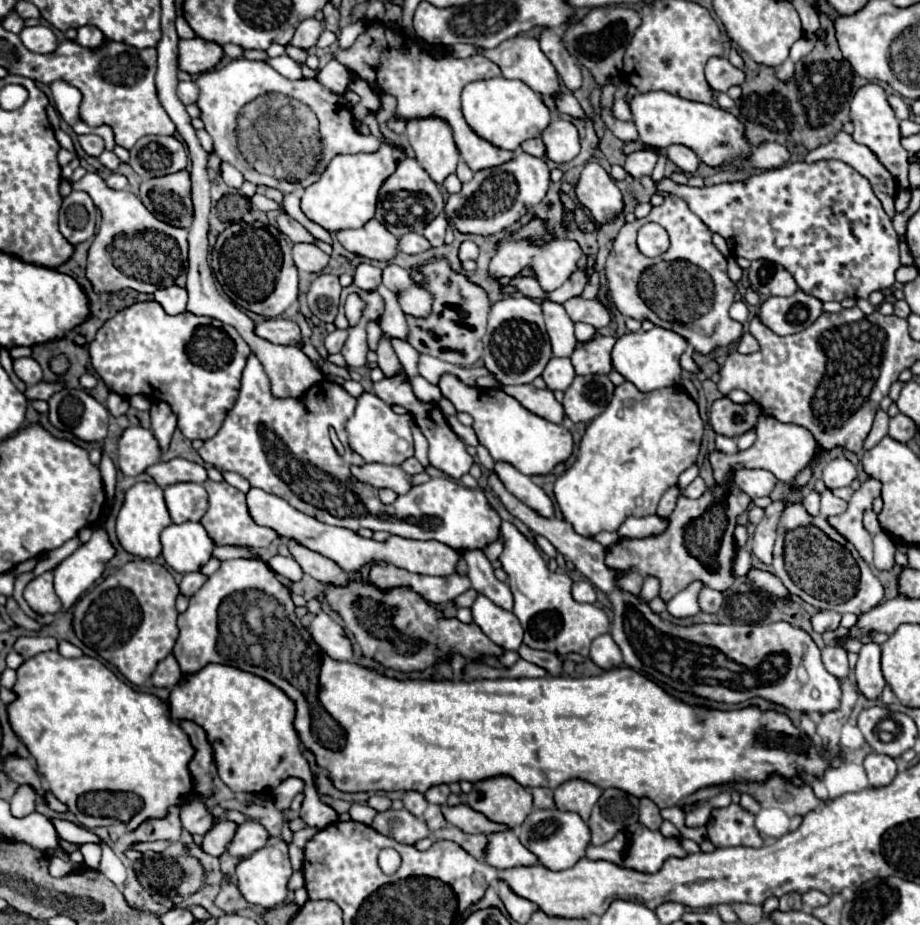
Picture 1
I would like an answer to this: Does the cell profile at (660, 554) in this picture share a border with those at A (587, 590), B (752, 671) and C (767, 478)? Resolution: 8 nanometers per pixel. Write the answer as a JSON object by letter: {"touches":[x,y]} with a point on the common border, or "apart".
{"A":"apart","B":{"touches":[620,577]},"C":{"touches":[741,490]}}

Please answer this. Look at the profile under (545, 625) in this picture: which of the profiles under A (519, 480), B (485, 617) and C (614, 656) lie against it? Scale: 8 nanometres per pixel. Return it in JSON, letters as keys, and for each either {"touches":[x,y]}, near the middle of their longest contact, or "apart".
{"A":"apart","B":{"touches":[520,624]},"C":{"touches":[592,641]}}

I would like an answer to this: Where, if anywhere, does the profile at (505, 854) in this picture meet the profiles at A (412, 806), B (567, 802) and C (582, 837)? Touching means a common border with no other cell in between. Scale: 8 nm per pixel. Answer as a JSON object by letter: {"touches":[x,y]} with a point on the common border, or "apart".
{"A":"apart","B":"apart","C":{"touches":[526,847]}}

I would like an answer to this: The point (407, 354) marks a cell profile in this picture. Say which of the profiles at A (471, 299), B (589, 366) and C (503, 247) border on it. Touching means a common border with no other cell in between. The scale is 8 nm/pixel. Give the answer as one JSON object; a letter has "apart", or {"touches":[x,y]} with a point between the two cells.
{"A":{"touches":[412,346]},"B":"apart","C":"apart"}

